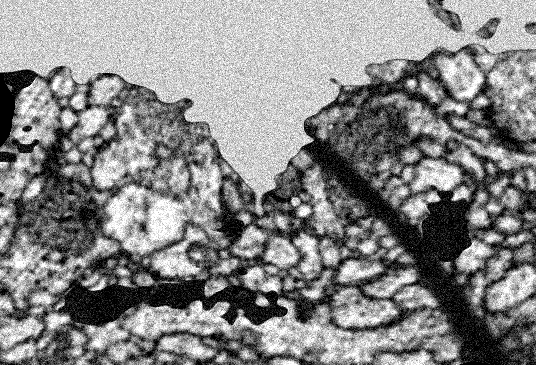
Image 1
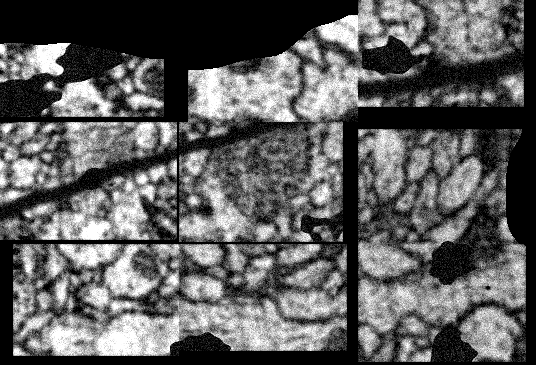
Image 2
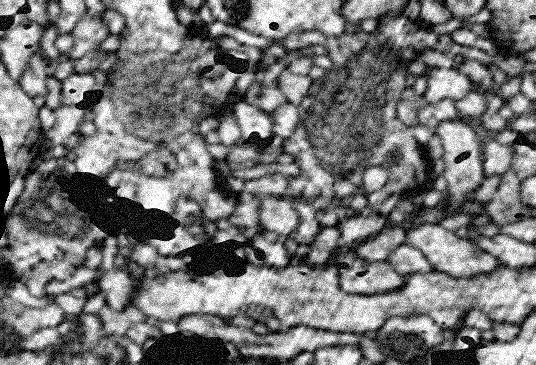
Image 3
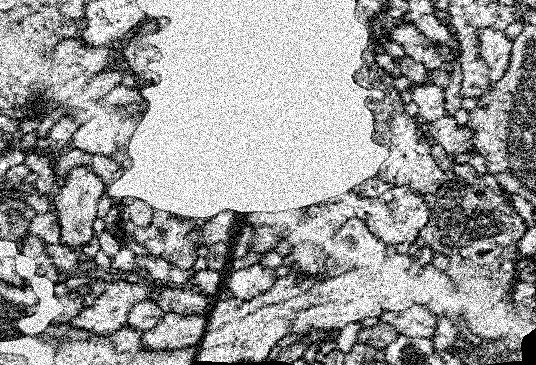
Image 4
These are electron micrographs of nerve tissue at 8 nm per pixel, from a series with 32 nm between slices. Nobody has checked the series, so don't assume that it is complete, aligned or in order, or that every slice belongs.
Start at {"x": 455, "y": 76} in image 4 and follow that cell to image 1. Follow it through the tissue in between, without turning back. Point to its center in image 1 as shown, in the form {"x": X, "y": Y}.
{"x": 78, "y": 101}

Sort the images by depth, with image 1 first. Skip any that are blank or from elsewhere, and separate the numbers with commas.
1, 3, 2, 4

